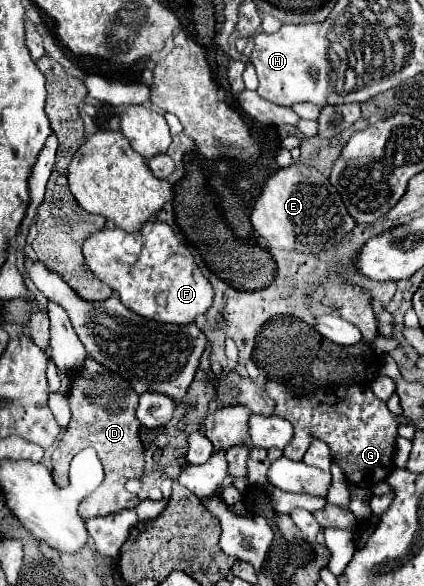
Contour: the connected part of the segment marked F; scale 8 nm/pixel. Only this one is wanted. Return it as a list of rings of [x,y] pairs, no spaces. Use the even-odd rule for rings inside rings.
[[[148,220],[132,234],[120,228],[104,228],[84,240],[82,254],[94,276],[108,284],[128,310],[144,318],[190,324],[198,314],[204,314],[214,300],[212,284],[194,262],[192,252],[166,222]]]

